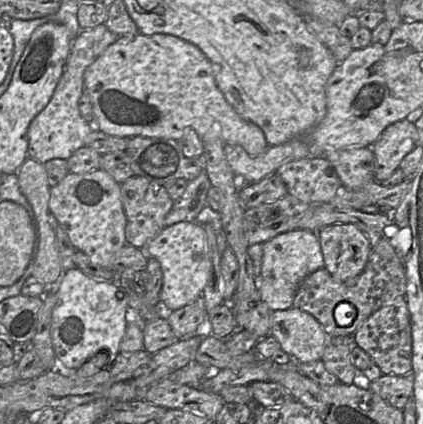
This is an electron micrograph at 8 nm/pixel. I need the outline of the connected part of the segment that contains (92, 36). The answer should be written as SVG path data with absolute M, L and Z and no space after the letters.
M100 24L94 28L80 31L73 40L71 50L65 65L64 72L52 94L46 107L32 120L28 129L28 158L32 158L42 164L52 159L67 160L77 149L88 146L96 150L99 154L116 151L126 151L130 137L118 137L96 130L81 116L78 103L84 92L85 70L100 56L100 54L112 43L122 36L109 30L105 24Z

